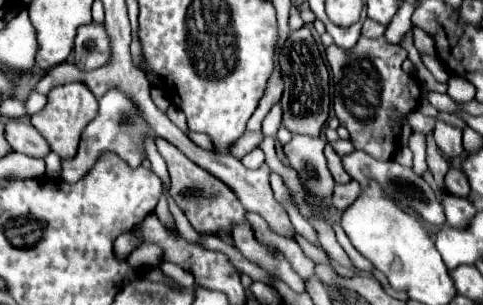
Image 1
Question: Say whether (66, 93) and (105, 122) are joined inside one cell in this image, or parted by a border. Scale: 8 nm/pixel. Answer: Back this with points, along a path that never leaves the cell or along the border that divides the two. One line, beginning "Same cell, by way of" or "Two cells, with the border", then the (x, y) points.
Two cells, with the border (62, 161), (73, 159), (77, 155), (78, 145), (80, 144), (84, 129), (94, 120), (94, 117), (97, 117), (98, 99)

